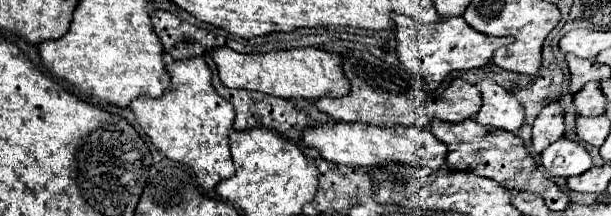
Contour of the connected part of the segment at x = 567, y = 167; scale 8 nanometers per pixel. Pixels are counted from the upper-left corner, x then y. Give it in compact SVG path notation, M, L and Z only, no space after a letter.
M560 138L542 152L542 166L550 176L570 178L584 174L594 164L582 144L568 138Z

